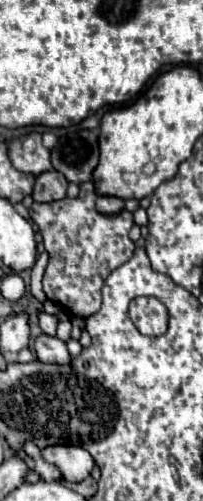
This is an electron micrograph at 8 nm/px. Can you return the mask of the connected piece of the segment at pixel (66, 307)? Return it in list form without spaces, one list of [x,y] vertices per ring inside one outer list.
[[[87,181],[81,185],[81,193],[75,199],[65,197],[51,203],[33,203],[29,207],[29,215],[41,227],[43,245],[49,253],[49,263],[43,275],[43,291],[53,303],[57,303],[65,313],[69,313],[69,317],[77,317],[77,315],[89,317],[97,313],[97,309],[101,307],[101,287],[105,279],[113,269],[123,265],[133,255],[135,249],[135,243],[129,239],[129,229],[133,227],[133,215],[127,209],[115,215],[99,213],[95,209],[95,199],[97,199],[95,185],[93,181]]]

